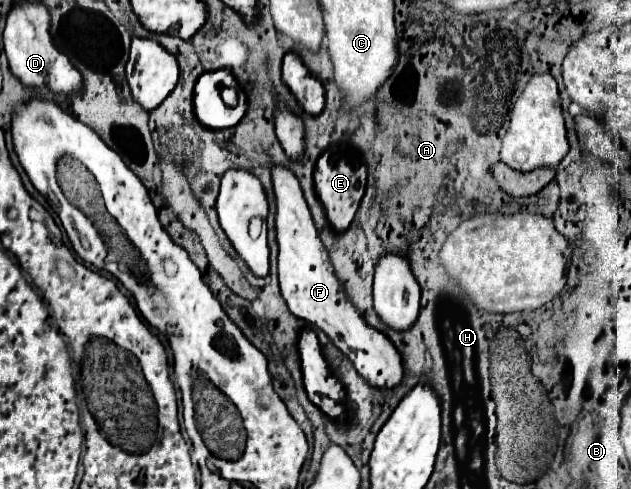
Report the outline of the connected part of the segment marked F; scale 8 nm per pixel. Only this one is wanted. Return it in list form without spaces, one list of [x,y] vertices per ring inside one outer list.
[[[282,166],[272,168],[276,194],[276,238],[278,238],[278,276],[280,290],[290,312],[312,326],[324,330],[330,340],[350,358],[358,374],[376,388],[392,388],[402,380],[402,358],[386,334],[368,326],[360,310],[346,296],[328,252],[318,238],[310,210],[302,196],[296,176]]]

